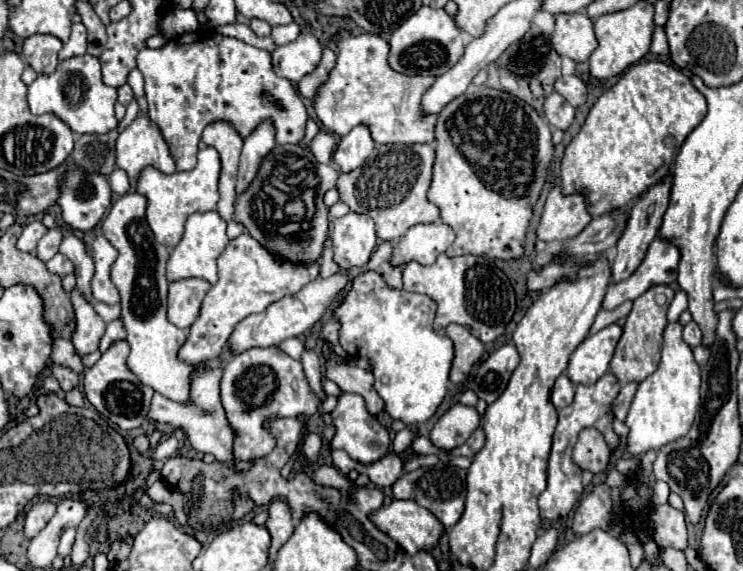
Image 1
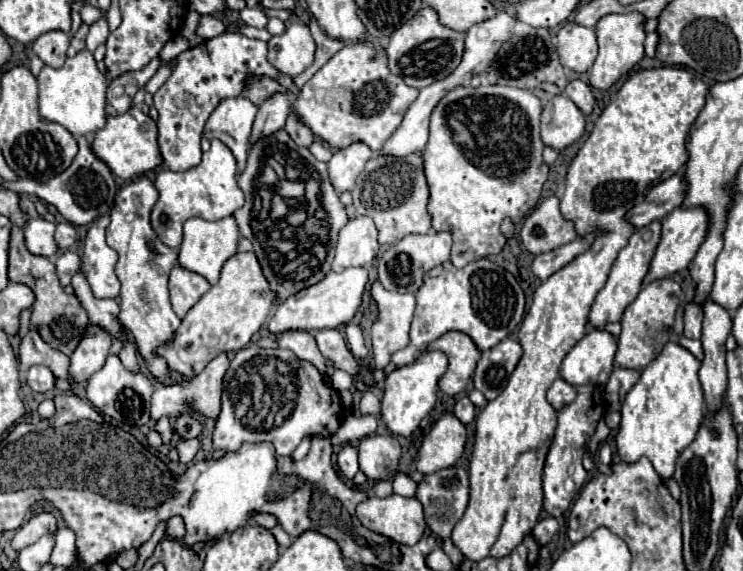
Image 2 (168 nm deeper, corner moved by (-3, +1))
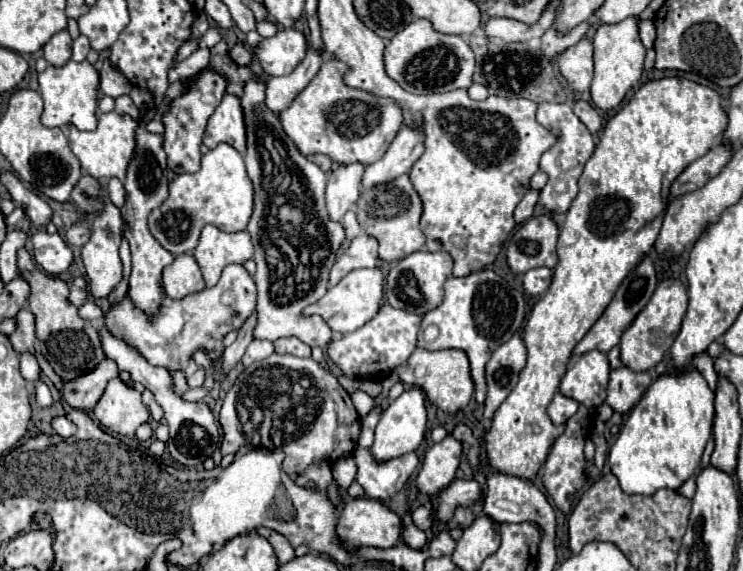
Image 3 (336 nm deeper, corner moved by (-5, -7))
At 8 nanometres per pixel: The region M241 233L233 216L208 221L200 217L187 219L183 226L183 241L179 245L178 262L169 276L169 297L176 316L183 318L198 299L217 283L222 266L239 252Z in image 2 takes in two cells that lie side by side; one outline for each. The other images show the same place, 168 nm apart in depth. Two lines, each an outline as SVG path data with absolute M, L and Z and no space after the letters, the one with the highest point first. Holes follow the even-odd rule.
M233 216L218 221L192 217L187 219L183 226L183 241L178 248L178 262L181 267L205 277L212 286L220 278L220 272L226 260L239 252L240 238L241 233Z
M176 262L169 276L169 297L176 316L183 318L210 287L205 277Z

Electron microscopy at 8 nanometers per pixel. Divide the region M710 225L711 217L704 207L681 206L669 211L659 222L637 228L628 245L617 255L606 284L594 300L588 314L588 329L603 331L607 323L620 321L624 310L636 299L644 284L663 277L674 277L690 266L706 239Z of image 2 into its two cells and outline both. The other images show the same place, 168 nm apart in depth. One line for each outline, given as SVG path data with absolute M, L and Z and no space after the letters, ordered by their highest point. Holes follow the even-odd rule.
M681 206L676 207L673 211L669 211L659 222L661 226L660 242L653 255L650 270L646 278L644 278L644 284L651 283L655 279L662 279L663 277L674 277L678 272L690 266L696 252L706 239L708 228L711 225L711 217L704 207Z
M654 221L648 226L639 227L628 240L628 245L620 250L616 261L611 267L608 280L603 289L598 292L596 300L588 314L588 329L603 331L607 323L616 323L621 320L624 310L637 295L644 285L644 278L648 274L654 253L656 252L661 237L660 222Z

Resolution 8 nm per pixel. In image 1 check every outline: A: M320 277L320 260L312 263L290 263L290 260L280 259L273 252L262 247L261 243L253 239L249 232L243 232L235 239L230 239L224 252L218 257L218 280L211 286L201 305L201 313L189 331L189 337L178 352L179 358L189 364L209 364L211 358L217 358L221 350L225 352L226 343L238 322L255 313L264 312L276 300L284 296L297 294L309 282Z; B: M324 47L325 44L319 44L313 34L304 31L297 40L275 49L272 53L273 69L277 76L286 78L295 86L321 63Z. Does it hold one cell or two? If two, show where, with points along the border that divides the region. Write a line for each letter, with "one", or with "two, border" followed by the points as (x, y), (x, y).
A: one
B: one

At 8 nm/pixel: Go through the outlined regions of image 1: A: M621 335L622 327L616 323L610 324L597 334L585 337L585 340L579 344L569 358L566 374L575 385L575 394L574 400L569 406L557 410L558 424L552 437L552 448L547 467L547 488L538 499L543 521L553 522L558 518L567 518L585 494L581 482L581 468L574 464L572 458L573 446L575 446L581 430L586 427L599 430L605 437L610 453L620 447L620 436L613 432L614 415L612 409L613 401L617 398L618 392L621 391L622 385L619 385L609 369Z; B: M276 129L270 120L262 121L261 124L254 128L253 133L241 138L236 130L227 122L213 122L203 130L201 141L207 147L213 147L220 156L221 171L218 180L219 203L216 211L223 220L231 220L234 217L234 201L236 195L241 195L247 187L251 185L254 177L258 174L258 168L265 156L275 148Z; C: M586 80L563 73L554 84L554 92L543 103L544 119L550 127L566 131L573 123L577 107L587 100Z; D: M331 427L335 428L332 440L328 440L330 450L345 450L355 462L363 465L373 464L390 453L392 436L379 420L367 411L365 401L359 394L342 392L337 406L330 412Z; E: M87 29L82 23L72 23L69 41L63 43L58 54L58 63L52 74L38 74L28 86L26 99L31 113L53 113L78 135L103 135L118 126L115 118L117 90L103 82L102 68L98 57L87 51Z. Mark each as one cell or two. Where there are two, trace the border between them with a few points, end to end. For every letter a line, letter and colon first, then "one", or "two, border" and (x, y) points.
A: two, border (608, 371), (605, 371), (593, 383), (577, 383), (575, 385)
B: two, border (244, 138), (235, 178), (236, 194)
C: two, border (554, 91), (558, 91), (576, 108)
D: one
E: two, border (85, 53), (71, 57), (58, 61)

